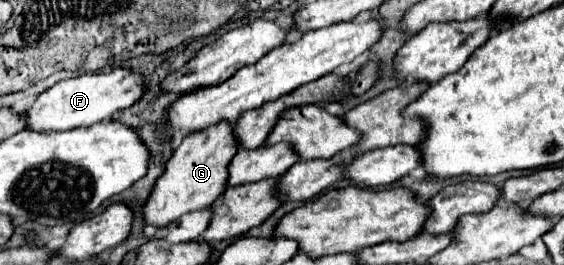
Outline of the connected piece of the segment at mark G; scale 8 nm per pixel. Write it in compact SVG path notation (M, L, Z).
M221 120L215 126L185 136L183 142L175 148L175 154L167 162L163 176L157 180L153 194L145 204L145 222L155 228L161 228L171 222L177 222L187 212L201 210L219 200L227 190L227 166L237 150L239 146L233 132L233 124L229 124L227 120Z

